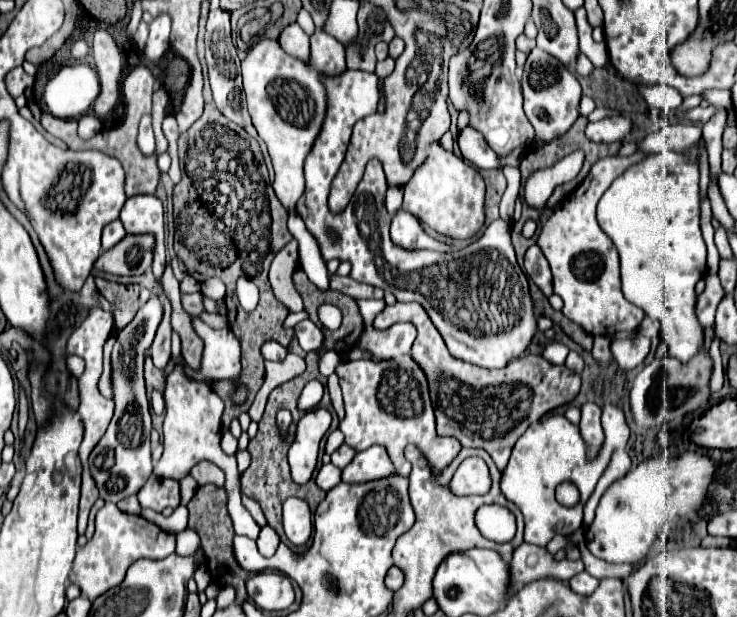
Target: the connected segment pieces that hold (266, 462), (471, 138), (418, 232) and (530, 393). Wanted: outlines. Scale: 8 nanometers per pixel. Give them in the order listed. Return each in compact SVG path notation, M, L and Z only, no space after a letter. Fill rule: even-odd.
M308 354L308 356L306 356L306 370L304 370L304 374L302 374L302 376L296 376L294 380L284 382L282 386L278 386L278 388L272 390L272 394L270 394L270 398L268 398L268 406L266 406L266 410L264 410L264 416L262 416L262 420L258 422L258 434L256 434L254 440L250 440L250 444L248 444L248 452L250 452L250 456L252 456L252 464L250 464L248 470L242 474L242 494L254 498L254 500L262 506L268 524L270 524L274 530L280 532L280 536L282 536L284 542L286 542L286 538L284 538L284 530L282 530L282 502L284 502L286 498L290 498L290 496L296 496L296 498L306 500L306 502L314 508L314 506L318 506L318 504L324 500L324 496L326 496L326 492L322 492L322 490L316 486L314 478L310 478L310 482L306 482L306 484L296 484L296 482L292 480L292 476L290 476L290 466L288 466L288 458L286 458L292 440L282 442L282 440L278 438L278 428L276 428L276 412L278 412L280 408L288 408L288 410L296 412L298 394L300 394L300 390L304 388L304 384L308 382L306 378L312 378L312 372L318 372L318 364L316 364L316 356Z
M466 126L460 132L458 148L462 152L462 158L476 166L478 170L498 170L504 166L518 166L522 162L522 154L526 154L526 148L518 148L518 156L516 152L512 152L506 158L498 158L498 154L490 150L490 146L486 144L484 136L470 126Z
M398 210L390 225L390 236L394 244L406 248L406 250L438 250L438 252L446 252L448 244L440 242L432 236L428 236L420 222L406 210Z
M396 302L386 306L374 320L374 326L388 328L396 322L412 322L418 330L416 344L412 346L412 358L422 366L422 372L430 380L430 398L434 398L434 416L438 436L454 436L462 446L484 448L496 468L502 472L508 464L510 450L518 436L504 438L510 430L522 424L520 434L550 410L572 402L580 390L580 374L566 366L554 366L538 354L526 354L514 358L504 370L484 370L474 364L466 364L450 356L442 336L430 324L426 310L416 302ZM490 386L490 390L482 390Z

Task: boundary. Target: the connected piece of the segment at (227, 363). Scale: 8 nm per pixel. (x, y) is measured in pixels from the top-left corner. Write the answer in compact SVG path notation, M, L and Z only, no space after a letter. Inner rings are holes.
M194 318L194 330L204 340L200 370L190 370L190 366L186 366L182 358L176 358L174 366L182 364L188 378L202 380L202 382L208 382L210 374L214 380L220 380L220 378L236 380L240 372L240 344L232 334L232 330L230 328L214 330L204 322L200 322L198 318Z

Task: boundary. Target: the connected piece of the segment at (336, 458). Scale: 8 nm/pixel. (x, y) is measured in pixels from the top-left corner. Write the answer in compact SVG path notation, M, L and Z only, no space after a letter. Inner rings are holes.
M342 444L342 446L338 448L338 452L334 452L334 454L330 456L330 462L342 470L344 466L350 464L350 460L354 458L354 454L356 454L356 450L352 450L348 444Z

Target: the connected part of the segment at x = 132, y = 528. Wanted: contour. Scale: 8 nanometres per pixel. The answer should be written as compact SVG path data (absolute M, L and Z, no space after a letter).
M104 504L104 508L100 508L96 514L96 532L92 540L88 540L86 546L78 548L76 552L70 582L80 586L82 596L86 596L88 600L96 600L100 594L118 586L124 580L130 564L134 564L140 558L162 560L168 554L172 554L174 548L176 536L164 532L162 528L140 516L120 512L116 504Z

